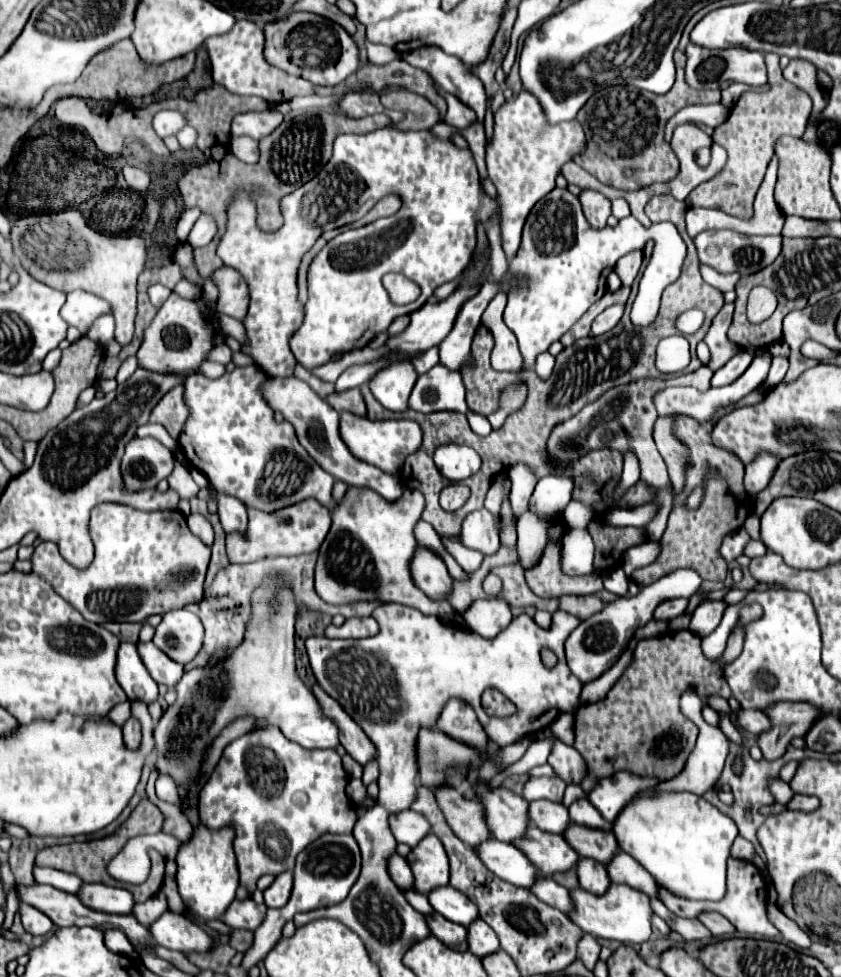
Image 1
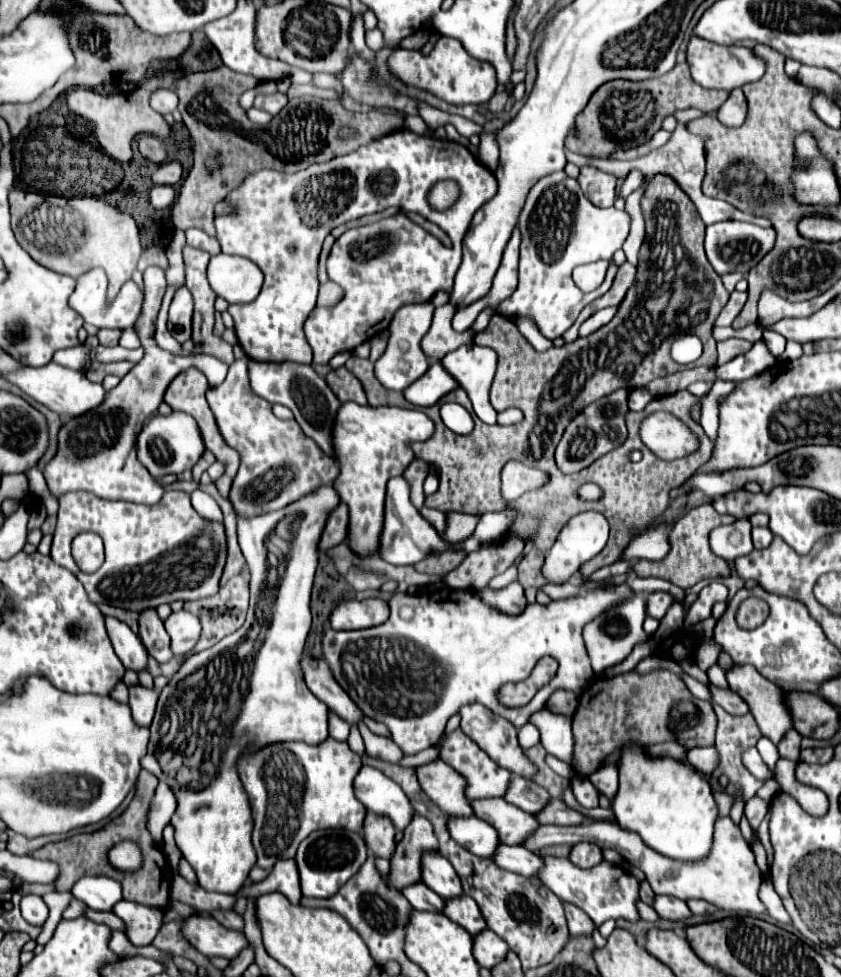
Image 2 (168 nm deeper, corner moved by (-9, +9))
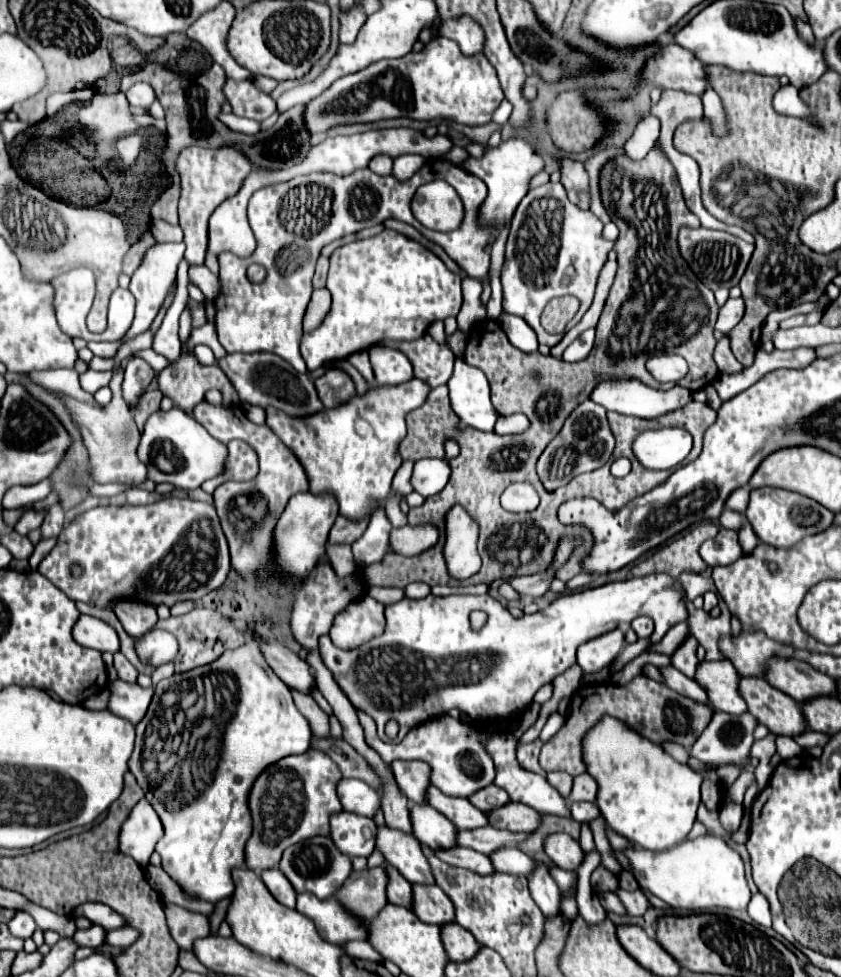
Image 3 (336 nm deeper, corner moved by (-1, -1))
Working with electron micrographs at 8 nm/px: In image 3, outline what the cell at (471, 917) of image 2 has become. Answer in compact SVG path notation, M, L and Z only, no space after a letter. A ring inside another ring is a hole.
M413 885L413 913L431 925L447 925L455 923L455 909L451 899L435 885Z

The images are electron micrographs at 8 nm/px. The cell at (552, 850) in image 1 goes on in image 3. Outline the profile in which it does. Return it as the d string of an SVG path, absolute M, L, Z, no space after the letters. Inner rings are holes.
M429 787L429 805L449 817L457 825L457 829L479 829L489 825L487 813L481 813L481 809L473 807L469 799L449 797L437 787Z

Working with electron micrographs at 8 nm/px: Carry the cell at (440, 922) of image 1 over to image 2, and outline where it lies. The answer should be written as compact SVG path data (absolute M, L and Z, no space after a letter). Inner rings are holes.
M423 881L407 885L405 889L401 889L401 893L411 903L413 909L431 911L431 913L441 913L443 911L443 903L445 901L435 891L431 891L429 887L425 887Z

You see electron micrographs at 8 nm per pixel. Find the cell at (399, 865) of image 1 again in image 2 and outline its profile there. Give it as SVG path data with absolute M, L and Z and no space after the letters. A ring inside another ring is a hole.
M367 811L363 823L363 841L377 857L389 859L389 855L395 851L395 827L391 819Z

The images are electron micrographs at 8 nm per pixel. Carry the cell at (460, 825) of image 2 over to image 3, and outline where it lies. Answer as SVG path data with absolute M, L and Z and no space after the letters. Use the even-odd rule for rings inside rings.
M411 805L413 835L433 851L457 847L457 827L431 805Z

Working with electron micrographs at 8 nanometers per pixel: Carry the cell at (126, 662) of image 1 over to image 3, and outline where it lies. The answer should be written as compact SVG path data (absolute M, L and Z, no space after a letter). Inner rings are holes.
M81 615L79 621L73 627L73 637L79 645L89 647L89 649L97 649L101 653L119 653L121 645L119 645L119 637L115 633L115 629L111 625L107 625L101 619L89 617L89 615Z

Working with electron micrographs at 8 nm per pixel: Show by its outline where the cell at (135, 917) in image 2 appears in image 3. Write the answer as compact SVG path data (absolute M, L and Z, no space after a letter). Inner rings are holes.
M91 925L89 929L79 929L73 939L81 945L81 947L101 947L105 945L107 939L107 929L103 929L101 925Z

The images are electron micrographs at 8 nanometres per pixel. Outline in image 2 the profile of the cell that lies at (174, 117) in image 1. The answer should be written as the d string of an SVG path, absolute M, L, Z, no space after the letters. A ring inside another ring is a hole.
M155 89L149 101L151 107L159 113L171 113L177 107L177 95L171 89Z

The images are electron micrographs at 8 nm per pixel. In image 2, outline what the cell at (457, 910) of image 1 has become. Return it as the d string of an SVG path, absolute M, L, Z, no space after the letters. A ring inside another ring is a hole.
M425 851L421 857L421 881L443 899L463 895L457 873L439 851Z

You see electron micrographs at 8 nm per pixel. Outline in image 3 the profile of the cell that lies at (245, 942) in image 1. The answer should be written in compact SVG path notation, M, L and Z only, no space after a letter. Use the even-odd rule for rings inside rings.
M173 903L165 905L165 913L167 913L169 931L175 939L175 943L179 947L183 947L185 951L191 949L195 939L209 937L213 933L211 931L211 919L203 913L193 913L193 911L183 909L179 905L173 905Z

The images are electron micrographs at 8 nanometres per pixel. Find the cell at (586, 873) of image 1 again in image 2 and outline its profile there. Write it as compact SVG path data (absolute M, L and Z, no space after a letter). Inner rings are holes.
M577 843L577 845L573 845L571 851L569 851L569 859L571 859L577 867L589 869L589 867L601 863L603 855L601 855L601 849L599 849L595 843Z

